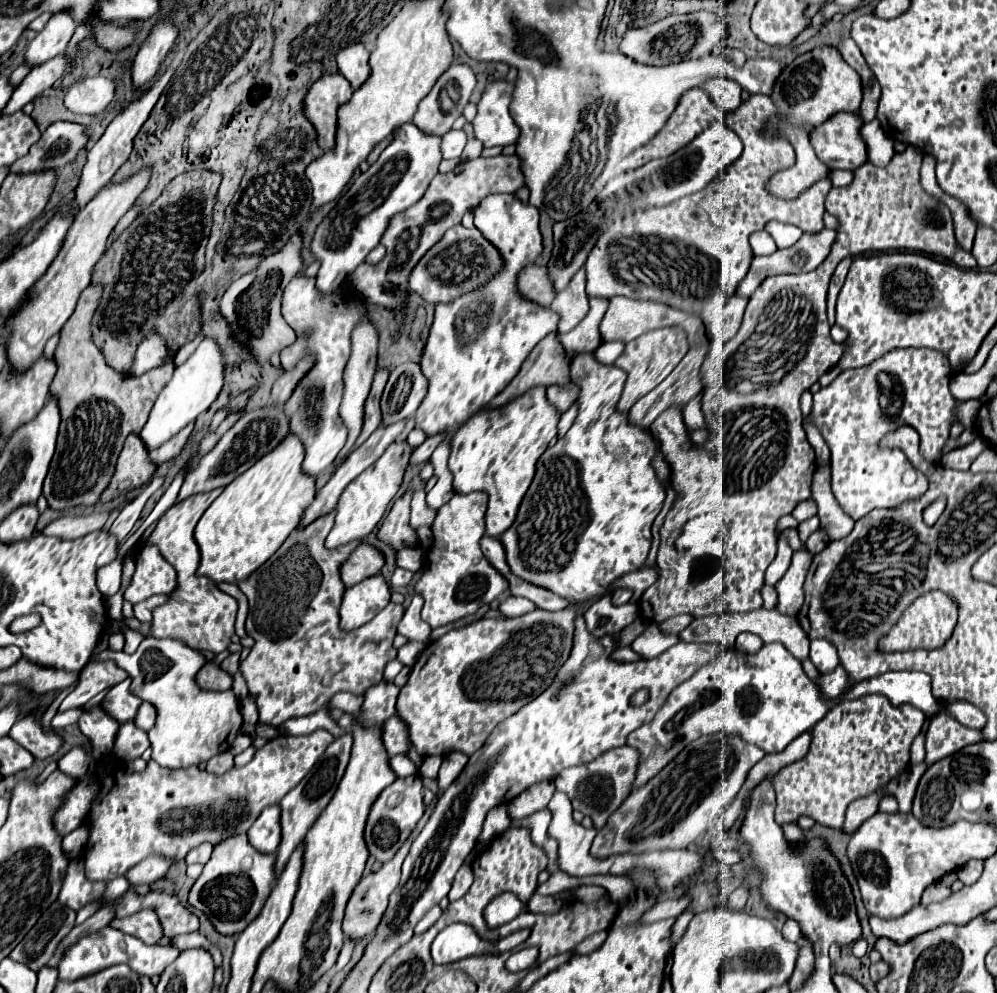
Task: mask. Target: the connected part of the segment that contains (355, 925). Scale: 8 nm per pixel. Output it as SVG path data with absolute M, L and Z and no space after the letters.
M394 856L378 872L362 878L356 886L344 916L344 934L356 940L372 934L388 906L388 896L400 882L400 866L406 856Z

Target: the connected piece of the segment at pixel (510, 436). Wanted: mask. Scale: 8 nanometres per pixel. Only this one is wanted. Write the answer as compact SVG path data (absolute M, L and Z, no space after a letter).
M532 388L500 408L482 408L452 438L448 468L454 474L454 490L488 494L486 534L500 538L514 522L520 500L534 478L536 460L558 432L558 420L560 414L546 400L544 388Z

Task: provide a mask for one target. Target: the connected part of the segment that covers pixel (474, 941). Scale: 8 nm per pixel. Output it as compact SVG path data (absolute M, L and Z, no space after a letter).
M450 924L446 926L434 940L432 944L432 960L434 964L450 964L462 958L468 958L472 954L482 954L482 952L504 952L504 950L512 950L514 946L518 946L520 942L524 942L528 938L528 930L518 930L506 938L502 938L496 944L488 944L482 942L476 932L462 924Z

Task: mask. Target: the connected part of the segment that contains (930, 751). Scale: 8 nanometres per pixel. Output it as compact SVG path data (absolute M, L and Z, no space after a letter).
M940 712L930 718L930 728L926 732L926 766L952 756L968 744L980 742L980 730L972 730L956 722L952 716Z

